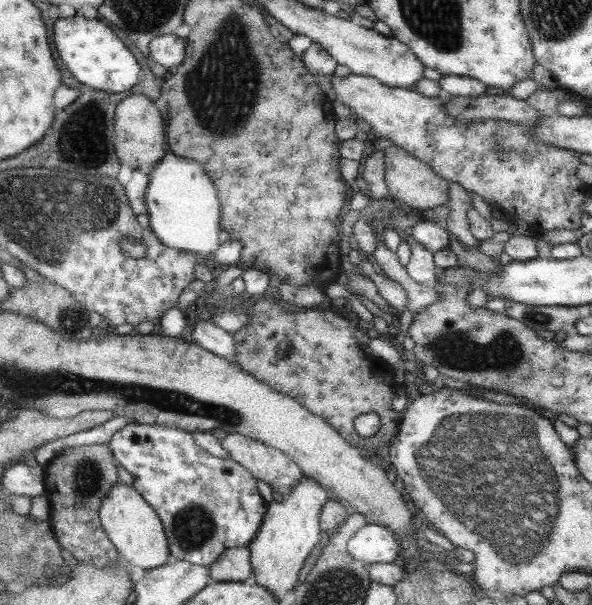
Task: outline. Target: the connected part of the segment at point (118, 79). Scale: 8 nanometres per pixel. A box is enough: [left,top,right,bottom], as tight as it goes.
[54,16,140,92]

